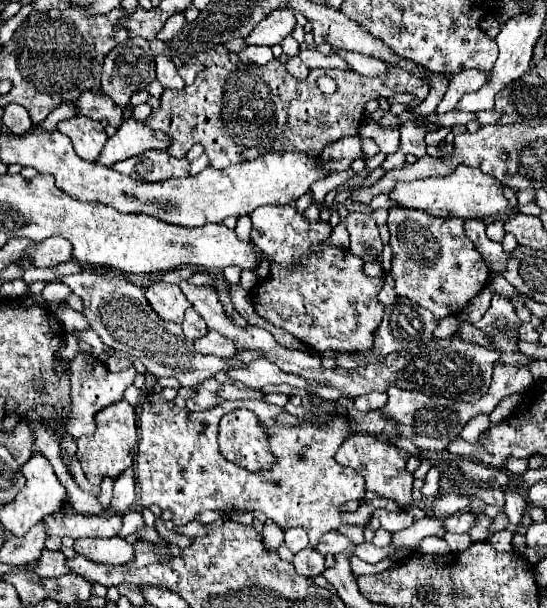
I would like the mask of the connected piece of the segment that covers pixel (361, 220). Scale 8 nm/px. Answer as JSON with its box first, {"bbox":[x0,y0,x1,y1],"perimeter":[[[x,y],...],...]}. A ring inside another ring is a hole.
{"bbox":[338,205,382,261],"perimeter":[[[344,205],[338,207],[338,213],[350,233],[350,253],[362,261],[378,261],[382,253],[382,241],[378,235],[378,225],[370,213],[352,213]]]}

